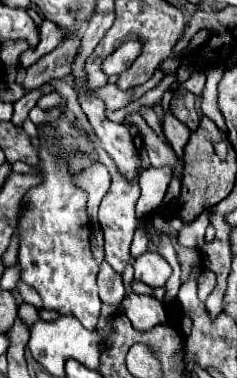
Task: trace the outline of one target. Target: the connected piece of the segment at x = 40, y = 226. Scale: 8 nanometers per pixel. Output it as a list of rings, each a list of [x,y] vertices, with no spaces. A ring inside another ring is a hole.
[[[61,115],[59,121],[55,121],[55,125],[49,127],[41,127],[41,137],[45,139],[45,143],[39,149],[39,159],[41,159],[41,173],[43,173],[43,183],[39,187],[33,187],[27,197],[25,197],[25,211],[19,219],[19,265],[21,265],[21,281],[27,283],[29,287],[33,287],[41,299],[43,299],[43,307],[45,309],[55,309],[61,315],[73,315],[81,321],[83,327],[87,329],[95,329],[97,321],[99,321],[99,311],[101,311],[101,301],[97,297],[97,271],[99,265],[93,261],[91,257],[91,249],[89,249],[89,237],[91,237],[91,225],[89,225],[89,215],[85,211],[85,203],[87,203],[87,193],[79,187],[73,185],[71,181],[71,173],[77,173],[85,167],[89,167],[95,157],[95,153],[83,145],[89,145],[83,137],[83,129],[81,127],[73,127],[71,121],[75,121],[73,117]]]

